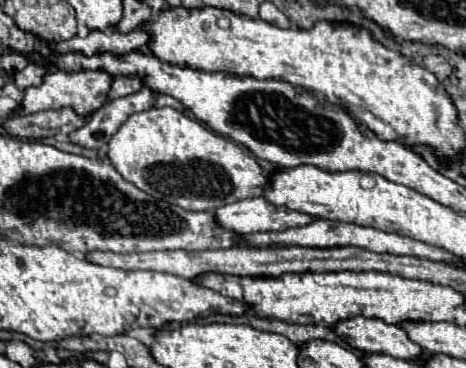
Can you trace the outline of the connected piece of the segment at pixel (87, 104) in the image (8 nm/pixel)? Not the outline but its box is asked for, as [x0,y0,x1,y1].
[16,70,112,114]

